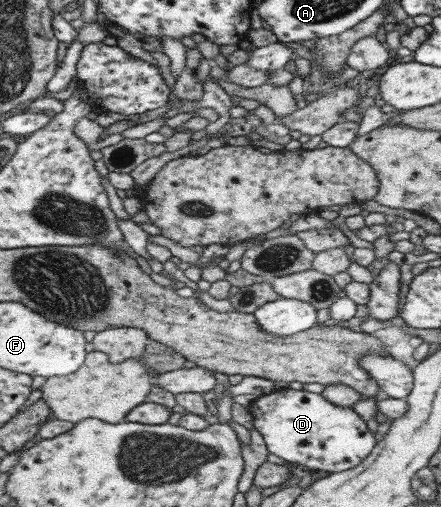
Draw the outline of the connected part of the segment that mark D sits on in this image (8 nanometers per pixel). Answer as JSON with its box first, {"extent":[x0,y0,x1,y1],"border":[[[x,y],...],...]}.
{"extent":[250,389,376,473],"border":[[[280,389],[258,397],[250,406],[254,427],[260,432],[269,453],[312,471],[335,473],[356,467],[376,447],[376,438],[353,408],[337,406],[321,394]]]}

